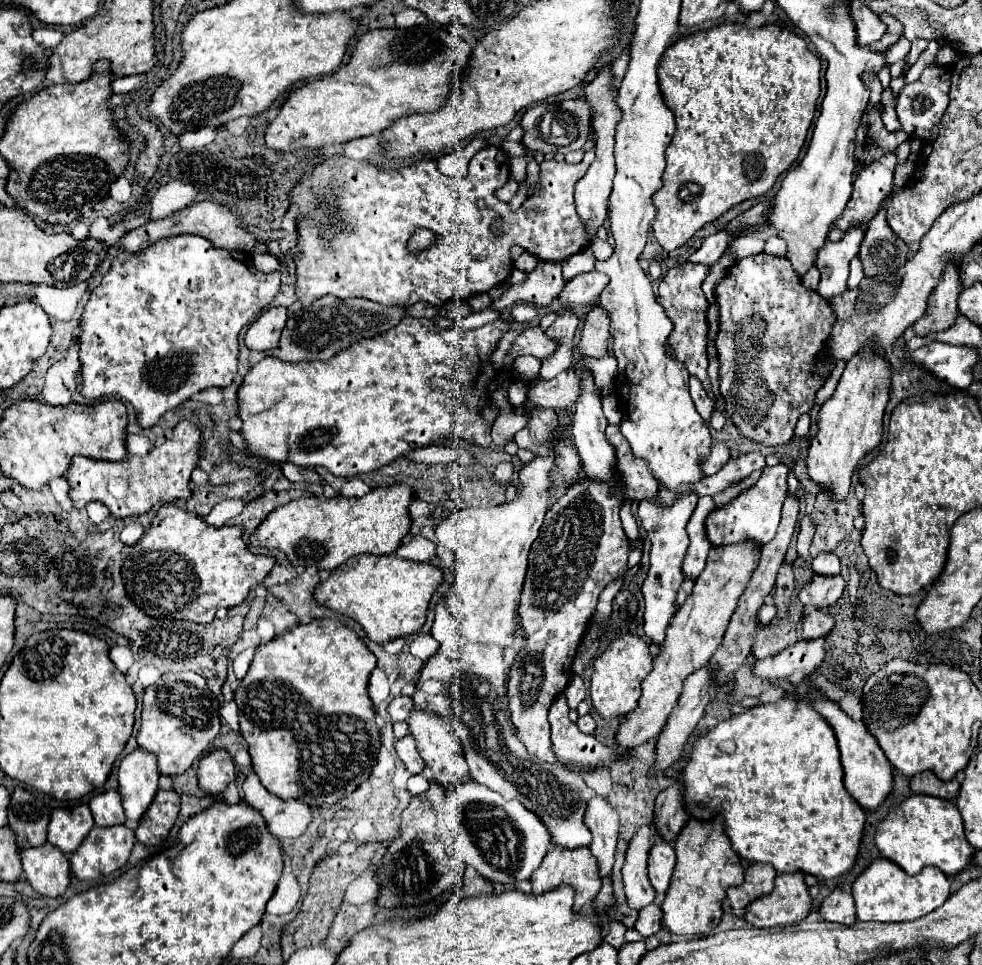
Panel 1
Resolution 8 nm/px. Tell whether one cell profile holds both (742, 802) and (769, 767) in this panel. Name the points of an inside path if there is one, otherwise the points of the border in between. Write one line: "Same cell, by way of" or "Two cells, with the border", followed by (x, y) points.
Same cell, by way of (745, 798), (745, 790), (749, 784)

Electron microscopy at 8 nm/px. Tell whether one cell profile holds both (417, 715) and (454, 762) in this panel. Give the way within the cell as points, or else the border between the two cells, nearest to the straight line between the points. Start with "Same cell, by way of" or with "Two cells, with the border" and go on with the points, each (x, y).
Same cell, by way of (444, 744)

